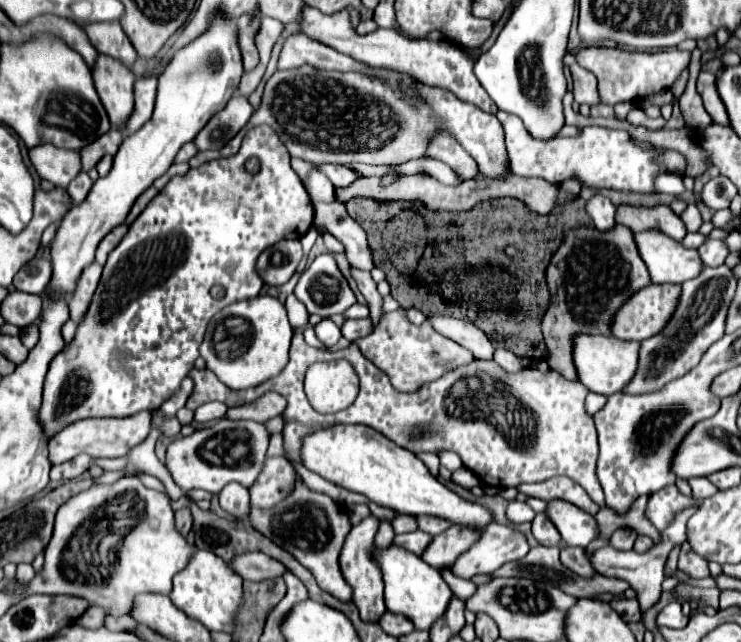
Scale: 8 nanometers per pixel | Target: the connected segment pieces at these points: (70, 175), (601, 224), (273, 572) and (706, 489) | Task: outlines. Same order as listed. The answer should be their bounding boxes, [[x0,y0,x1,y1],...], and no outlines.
[[29,145,81,189],[587,195,617,231],[227,553,285,581],[689,477,719,501]]

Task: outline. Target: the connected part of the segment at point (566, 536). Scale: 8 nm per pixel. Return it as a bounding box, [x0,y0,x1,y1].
[547,499,599,549]

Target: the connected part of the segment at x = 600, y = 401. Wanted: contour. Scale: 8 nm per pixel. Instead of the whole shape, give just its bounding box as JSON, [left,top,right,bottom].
[585,393,607,415]

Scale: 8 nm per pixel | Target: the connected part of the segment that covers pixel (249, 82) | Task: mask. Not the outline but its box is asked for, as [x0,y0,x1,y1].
[237,65,265,97]

